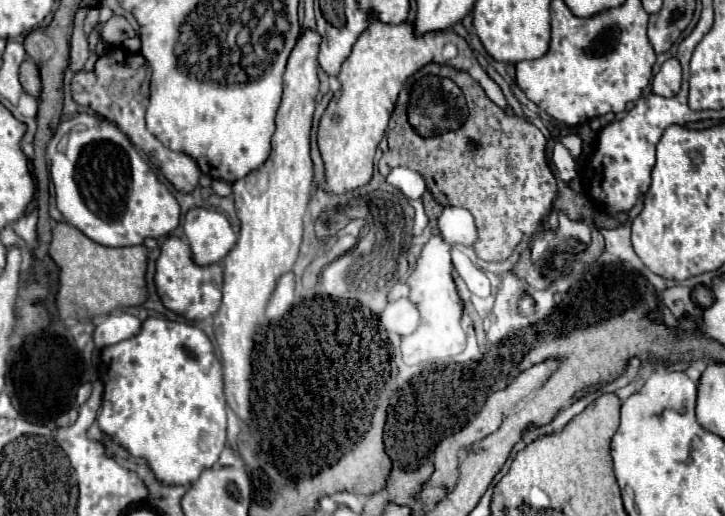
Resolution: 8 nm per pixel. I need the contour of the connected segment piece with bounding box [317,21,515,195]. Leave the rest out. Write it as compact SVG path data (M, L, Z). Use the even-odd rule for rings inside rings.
M371 21L371 25L361 33L357 43L351 49L351 55L345 59L339 71L339 91L335 91L329 101L317 129L317 145L325 167L325 193L343 195L357 187L363 187L373 177L373 159L379 147L379 141L385 135L389 117L393 113L399 91L405 81L429 63L445 63L457 69L467 71L479 85L485 89L487 97L501 107L507 115L515 115L509 107L501 87L485 73L485 69L475 59L469 45L457 37L453 31L445 33L427 33L427 37L415 37L411 23L399 25L383 25L379 21ZM447 43L457 45L457 57L453 61L445 61L441 51Z

